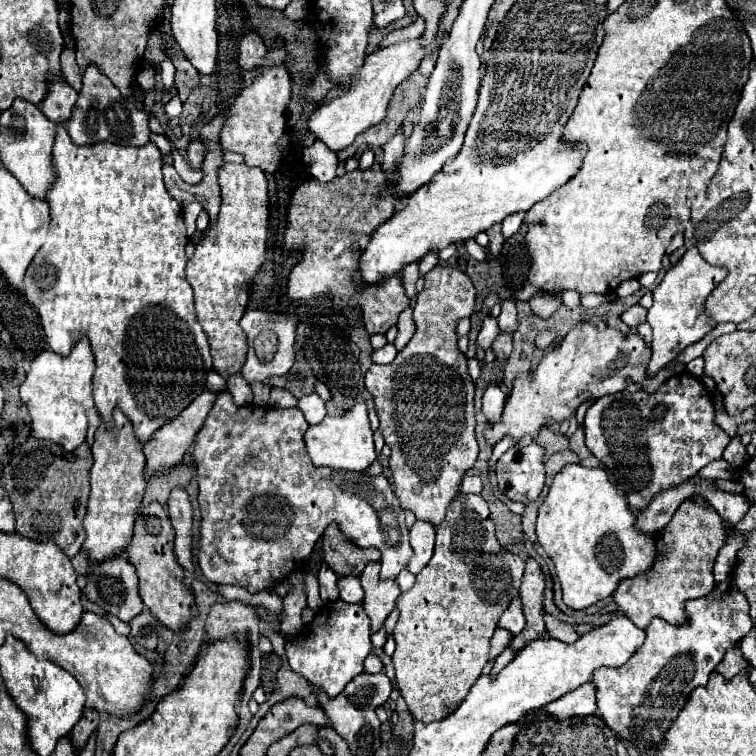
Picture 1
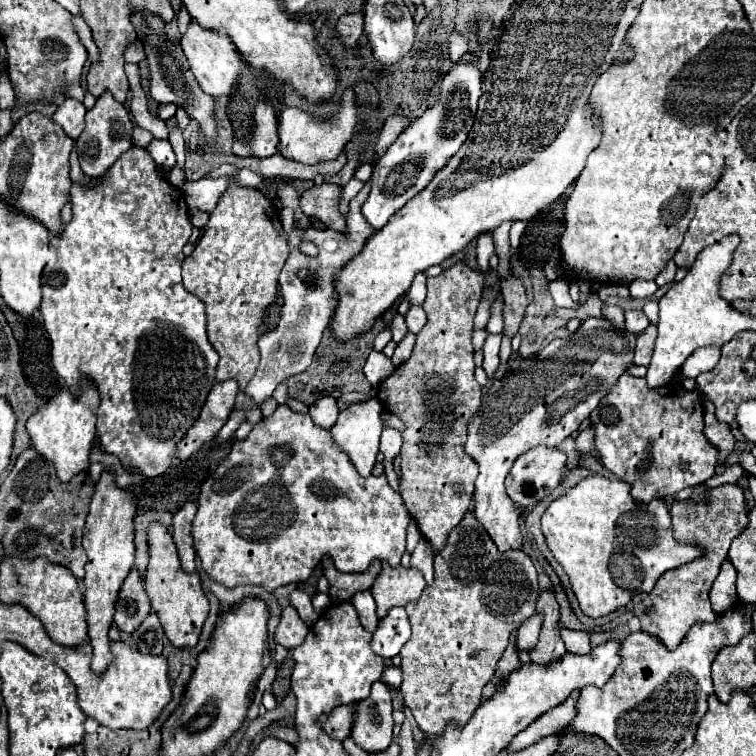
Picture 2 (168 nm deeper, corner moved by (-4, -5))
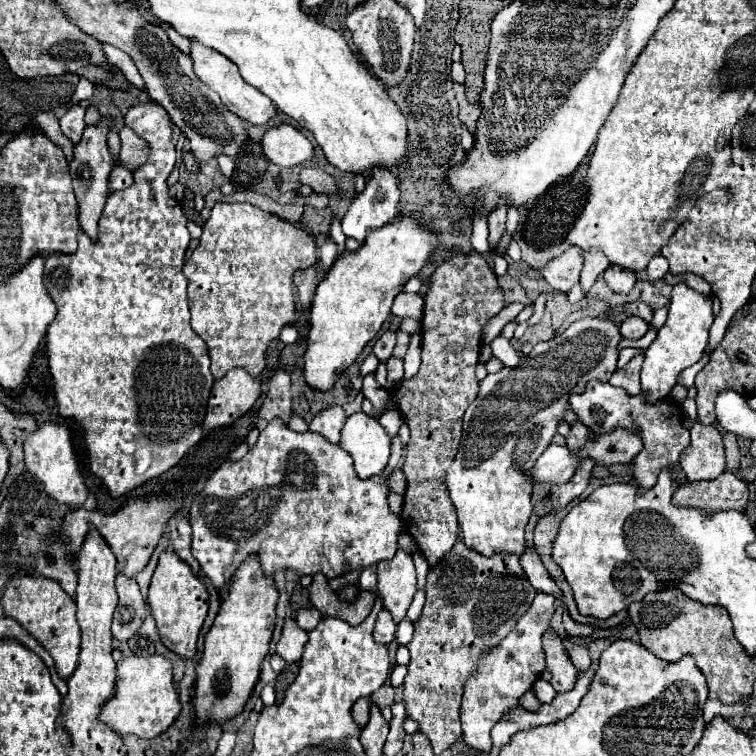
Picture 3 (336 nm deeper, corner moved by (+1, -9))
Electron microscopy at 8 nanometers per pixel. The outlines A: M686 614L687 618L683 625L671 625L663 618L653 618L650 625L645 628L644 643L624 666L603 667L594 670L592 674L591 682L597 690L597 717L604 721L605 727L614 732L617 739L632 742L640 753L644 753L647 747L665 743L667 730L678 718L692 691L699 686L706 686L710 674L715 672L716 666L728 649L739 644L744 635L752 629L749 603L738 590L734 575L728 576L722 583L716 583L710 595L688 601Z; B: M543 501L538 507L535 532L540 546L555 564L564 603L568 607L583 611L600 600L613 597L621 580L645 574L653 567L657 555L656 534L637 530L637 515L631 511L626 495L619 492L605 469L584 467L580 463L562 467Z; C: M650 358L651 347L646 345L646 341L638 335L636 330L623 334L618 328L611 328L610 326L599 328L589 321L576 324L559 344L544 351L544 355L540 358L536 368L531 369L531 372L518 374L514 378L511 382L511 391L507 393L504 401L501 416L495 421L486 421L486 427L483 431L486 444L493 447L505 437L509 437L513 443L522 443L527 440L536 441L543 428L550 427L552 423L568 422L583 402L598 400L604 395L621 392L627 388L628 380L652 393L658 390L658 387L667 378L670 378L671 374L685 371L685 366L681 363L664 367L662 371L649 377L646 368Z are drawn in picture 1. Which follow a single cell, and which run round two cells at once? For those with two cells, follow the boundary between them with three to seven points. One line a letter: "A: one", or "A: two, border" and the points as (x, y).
A: one
B: one
C: one

